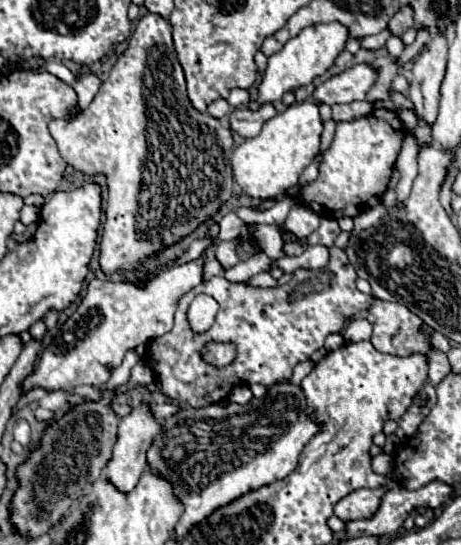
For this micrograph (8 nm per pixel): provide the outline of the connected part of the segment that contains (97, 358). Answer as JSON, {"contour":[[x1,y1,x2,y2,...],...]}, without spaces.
{"contour":[[201,260,187,262,181,266,173,266,165,272,161,272,157,278,149,280,145,286,131,284,131,282,107,282,107,280,91,280,87,286,87,294,81,300,79,308,67,318,67,322,61,326,59,334,47,344,43,350,37,368,29,378,23,382,23,390,31,390,35,386,41,386,45,390,73,390,77,386,89,384,89,386,101,386,109,380,111,372,121,364,123,354,127,350,133,350,141,342,155,340,157,336,163,336,173,328,175,306,177,300,195,288,201,282]]}

